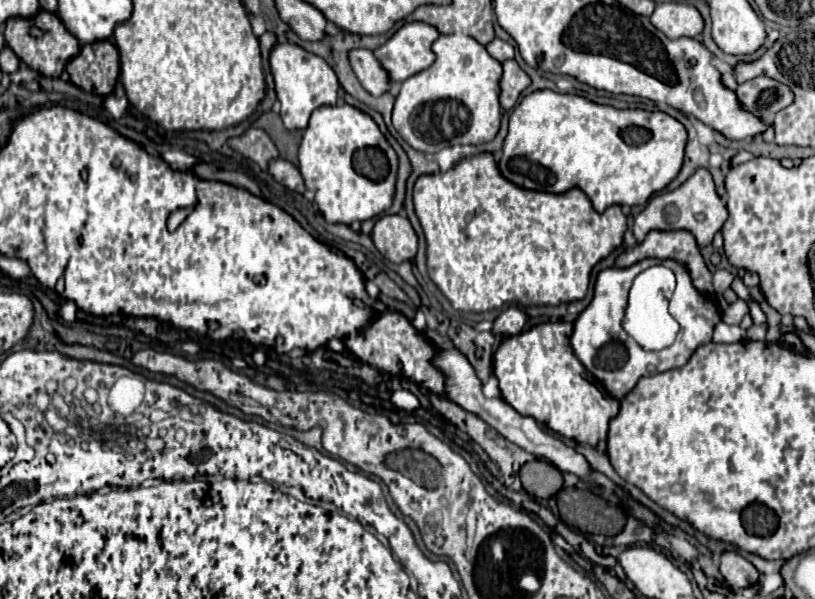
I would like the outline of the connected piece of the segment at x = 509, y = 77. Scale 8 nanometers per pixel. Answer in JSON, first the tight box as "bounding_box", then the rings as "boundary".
{"bounding_box":[500,58,532,110],"boundary":[[[514,58],[506,60],[504,64],[504,74],[502,74],[502,80],[500,80],[500,104],[502,108],[506,110],[512,110],[514,104],[518,102],[520,94],[532,84],[530,76],[518,66],[518,62]]]}

